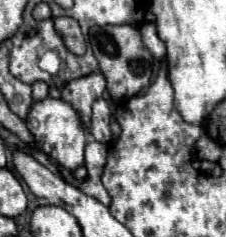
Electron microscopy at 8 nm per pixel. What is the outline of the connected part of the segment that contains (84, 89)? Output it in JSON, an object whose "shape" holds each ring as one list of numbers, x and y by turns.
{"shape":[[93,73,89,77,81,77,81,79,67,83,65,89,61,91,61,99,67,101,69,105,73,105,73,109,77,109,81,123,85,125,85,129,89,129,91,105,95,99,99,99,103,95,103,91,105,91,103,75]]}

